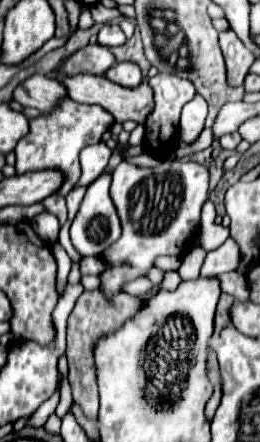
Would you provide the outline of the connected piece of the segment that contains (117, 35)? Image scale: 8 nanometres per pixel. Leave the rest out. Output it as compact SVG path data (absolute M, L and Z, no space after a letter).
M111 22L111 24L103 24L101 26L101 30L99 30L99 44L101 46L107 46L107 48L111 48L111 46L121 46L121 44L125 44L125 34L123 34L123 30L119 28L119 24L115 24L115 22Z

